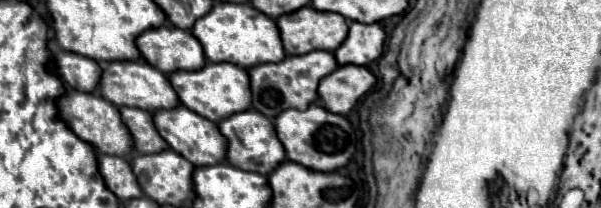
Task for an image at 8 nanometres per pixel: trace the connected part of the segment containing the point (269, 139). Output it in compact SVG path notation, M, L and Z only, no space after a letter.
M259 111L235 113L229 119L223 119L219 123L219 129L229 139L227 161L243 171L255 171L259 175L269 175L275 167L279 167L285 161L285 147L277 139L273 121L261 115Z

